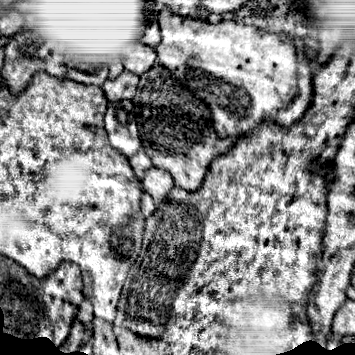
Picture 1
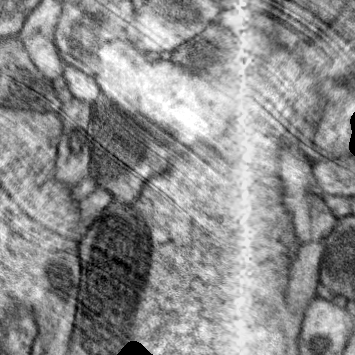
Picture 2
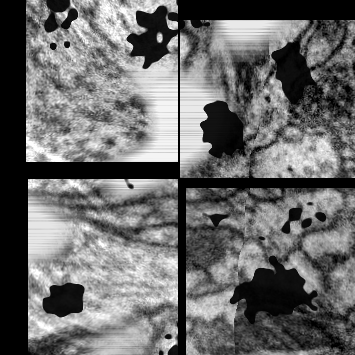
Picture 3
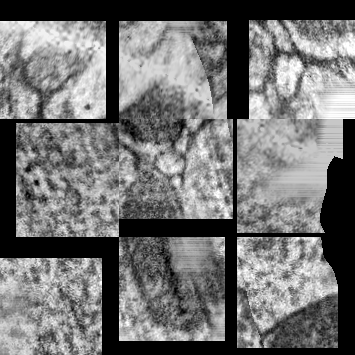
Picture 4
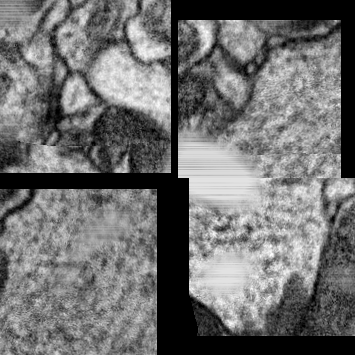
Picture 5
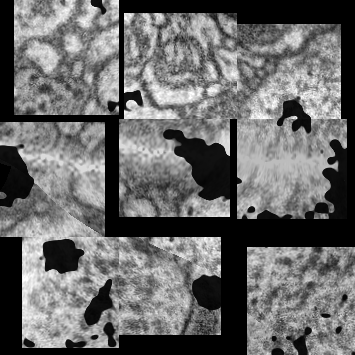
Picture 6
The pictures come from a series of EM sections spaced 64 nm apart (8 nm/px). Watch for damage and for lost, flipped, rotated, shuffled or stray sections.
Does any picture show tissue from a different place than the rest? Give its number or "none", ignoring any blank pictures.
3

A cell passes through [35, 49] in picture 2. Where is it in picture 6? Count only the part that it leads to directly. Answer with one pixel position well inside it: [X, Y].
[49, 58]

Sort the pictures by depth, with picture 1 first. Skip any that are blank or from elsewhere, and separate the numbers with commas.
1, 2, 4, 5, 6

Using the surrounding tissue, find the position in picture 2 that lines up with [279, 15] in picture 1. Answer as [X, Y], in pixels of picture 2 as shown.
[220, 55]

